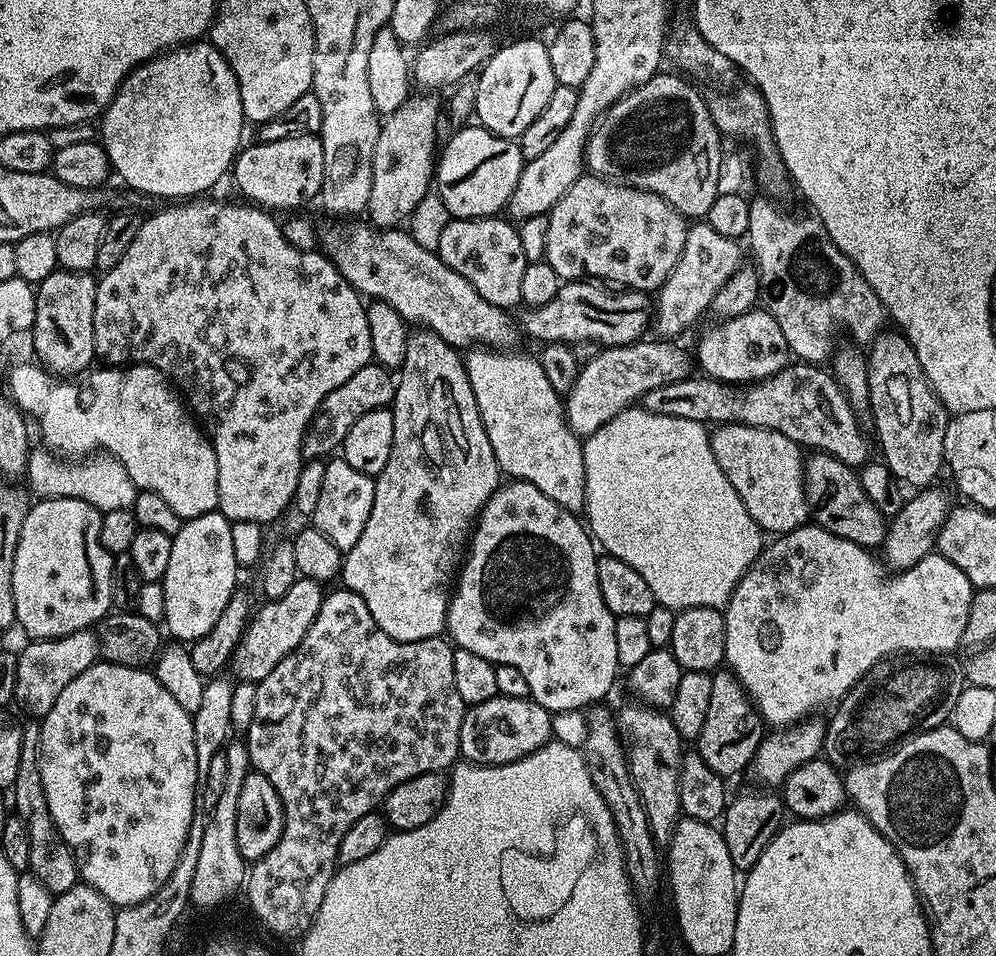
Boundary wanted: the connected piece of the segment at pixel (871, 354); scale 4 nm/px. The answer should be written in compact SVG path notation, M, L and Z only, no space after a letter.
M885 330L872 341L870 347L867 349L866 357L868 359L868 385L870 386L870 406L872 407L872 414L870 417L871 423L876 423L876 436L880 439L880 452L883 463L888 465L889 470L894 473L898 479L905 485L913 484L913 489L919 490L929 487L933 483L932 480L939 474L940 470L945 467L943 456L943 443L945 441L946 428L950 419L950 413L945 408L942 401L936 396L936 391L932 388L932 384L926 378L926 374L922 370L922 362L918 362L918 354L910 346L910 342L904 337L903 332L899 330Z

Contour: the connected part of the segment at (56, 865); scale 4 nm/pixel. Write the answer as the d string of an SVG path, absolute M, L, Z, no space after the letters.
M36 722L23 725L22 758L18 762L18 778L14 778L10 795L11 807L15 815L26 822L26 831L30 833L30 862L28 871L54 894L70 890L78 883L76 859L70 846L62 838L62 834L54 826L54 818L50 818L50 806L46 806L46 790L42 790L42 774L40 773L40 726Z

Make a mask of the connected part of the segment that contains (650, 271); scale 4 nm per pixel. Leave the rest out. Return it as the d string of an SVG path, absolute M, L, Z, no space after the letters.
M591 174L579 176L574 186L562 194L559 202L546 215L550 227L546 230L544 259L554 266L554 274L558 274L561 281L585 278L595 278L600 282L613 280L616 283L613 285L645 294L655 293L666 282L682 254L690 227L685 216L658 194L644 192L641 188L629 188L626 184L613 184Z

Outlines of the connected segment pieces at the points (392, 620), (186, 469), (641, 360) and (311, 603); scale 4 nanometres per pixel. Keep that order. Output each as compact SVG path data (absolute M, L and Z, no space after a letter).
M416 330L408 337L404 365L398 370L396 397L391 402L394 418L394 446L390 446L390 458L386 466L374 477L374 507L370 510L370 519L358 537L358 543L349 552L343 553L344 567L342 569L343 587L347 591L358 594L362 602L366 602L366 610L374 618L376 627L398 642L418 642L426 638L441 635L448 626L448 602L452 595L454 581L464 563L468 541L476 527L476 519L486 502L496 492L502 483L502 473L494 458L494 450L490 450L490 438L486 438L486 426L482 426L482 418L478 414L478 402L474 402L474 390L470 390L470 378L466 374L464 356L452 344L447 344L438 334L427 330Z
M36 362L17 363L12 369L13 372L8 376L8 392L13 404L20 408L25 414L37 412L40 415L40 436L45 440L47 447L52 450L61 448L63 455L68 458L83 458L89 454L95 453L97 450L103 450L107 455L115 456L121 460L126 466L126 470L130 474L130 478L135 482L137 489L146 492L156 492L158 498L162 498L166 502L166 506L170 506L170 510L174 510L174 514L180 516L181 521L193 520L207 512L217 511L216 503L218 502L218 458L214 454L212 444L208 440L207 435L202 431L201 425L194 419L193 413L186 407L185 401L182 399L181 393L170 383L167 376L163 372L159 372L154 366L149 364L130 364L127 366L100 366L95 370L89 371L87 374L81 375L79 378L61 378L48 371L47 368Z
M641 338L634 344L601 347L596 358L583 364L564 400L564 414L577 436L592 436L618 413L643 401L650 390L658 390L658 386L666 386L670 382L687 380L693 375L693 357L686 349L676 345L679 343L668 338L648 339Z
M298 578L282 598L261 603L261 608L256 608L251 613L248 626L236 647L236 653L230 661L230 668L235 679L240 682L258 682L286 658L306 638L310 626L314 626L314 618L318 618L318 610L322 606L326 595L321 581Z

